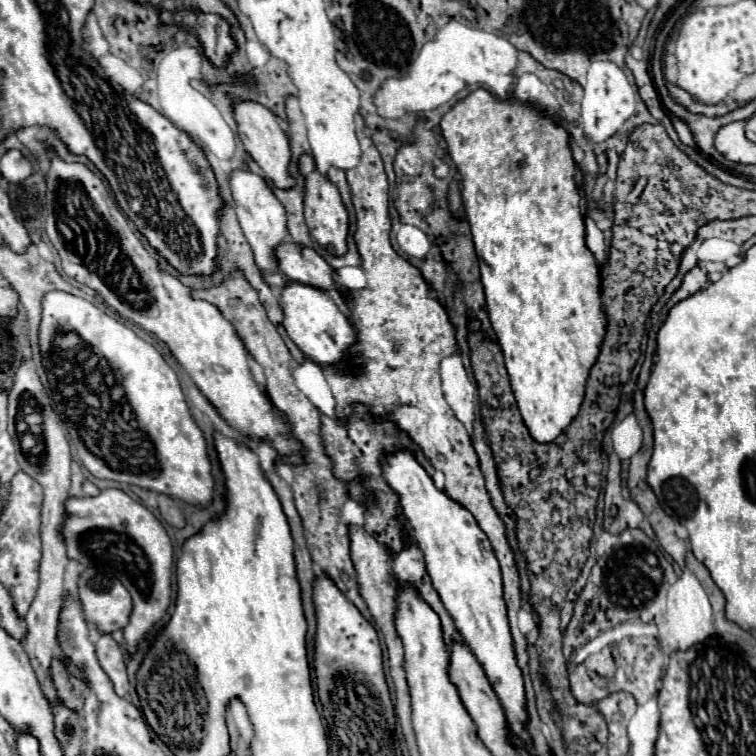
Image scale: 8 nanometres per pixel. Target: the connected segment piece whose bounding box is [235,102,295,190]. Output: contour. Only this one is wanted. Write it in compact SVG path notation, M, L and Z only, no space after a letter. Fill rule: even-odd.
M241 102L235 108L235 118L239 122L239 138L245 144L245 150L251 154L251 158L261 166L265 176L281 190L289 190L289 186L295 186L295 178L289 174L289 162L291 162L291 148L285 132L281 130L275 114L267 110L261 104L255 102Z

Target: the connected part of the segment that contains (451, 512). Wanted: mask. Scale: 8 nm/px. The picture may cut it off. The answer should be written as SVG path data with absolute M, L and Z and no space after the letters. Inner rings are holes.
M397 452L393 456L383 458L383 472L387 484L401 498L403 514L411 526L413 540L425 554L427 572L433 580L433 588L439 592L441 602L453 618L459 636L481 662L501 702L509 730L517 734L517 724L525 730L529 722L525 682L521 668L517 666L515 644L503 598L501 568L493 554L489 538L479 528L469 510L465 510L461 504L453 502L445 492L435 488L433 480L409 452ZM449 544L457 544L457 548L449 550Z

